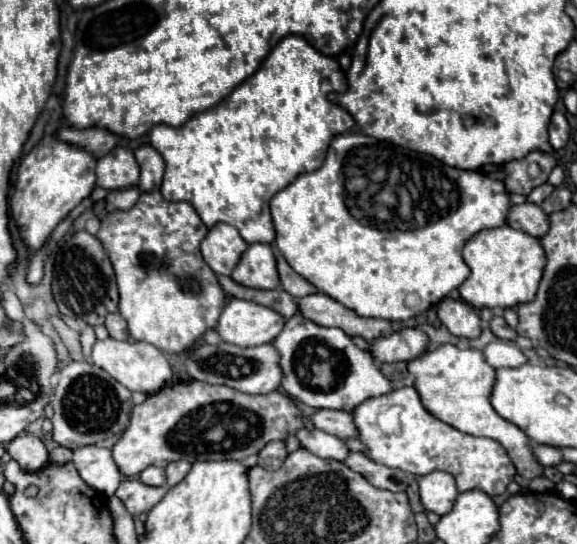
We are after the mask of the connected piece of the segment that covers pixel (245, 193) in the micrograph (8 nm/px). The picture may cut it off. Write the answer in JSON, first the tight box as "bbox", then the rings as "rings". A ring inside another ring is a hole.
{"bbox":[149,35,355,245],"rings":[[[287,35],[285,39],[281,39],[273,51],[267,55],[267,59],[261,63],[261,67],[251,75],[247,77],[239,87],[233,89],[231,95],[227,95],[221,103],[217,103],[215,107],[207,109],[207,111],[201,111],[201,113],[195,113],[185,125],[181,127],[169,127],[169,125],[155,125],[153,131],[149,133],[149,143],[153,149],[157,149],[161,153],[161,157],[165,159],[165,177],[163,177],[163,185],[161,185],[161,193],[165,195],[165,199],[169,201],[187,201],[195,207],[197,215],[201,217],[201,221],[207,225],[207,227],[213,227],[215,223],[229,223],[233,225],[241,237],[251,245],[251,243],[271,243],[273,241],[273,219],[269,215],[269,199],[285,189],[297,175],[301,173],[309,173],[309,171],[317,171],[317,167],[321,167],[321,163],[325,161],[325,151],[329,149],[329,143],[335,135],[341,135],[341,133],[347,133],[355,121],[353,117],[339,105],[331,103],[327,99],[329,91],[345,91],[347,89],[347,79],[345,79],[345,73],[343,69],[339,67],[339,63],[323,53],[319,53],[317,49],[313,49],[303,37],[297,37],[297,35]]]}

